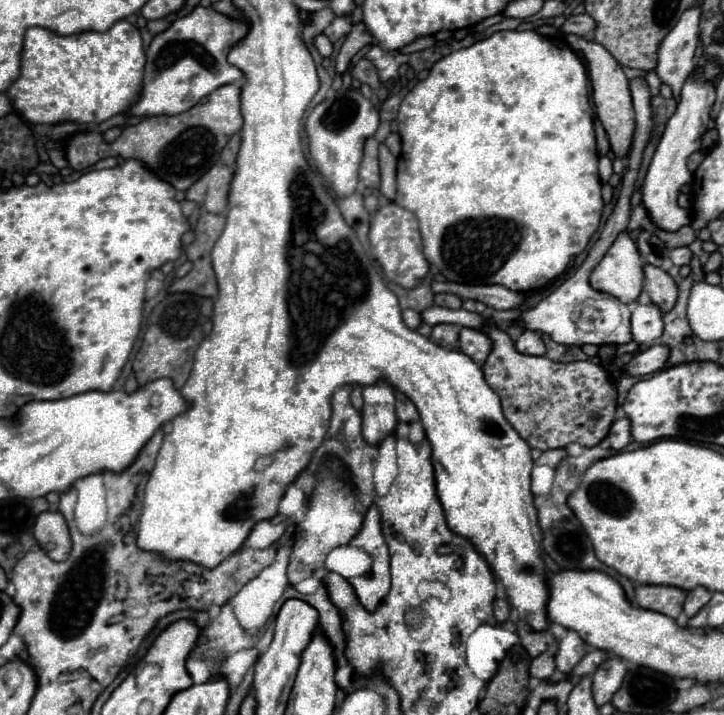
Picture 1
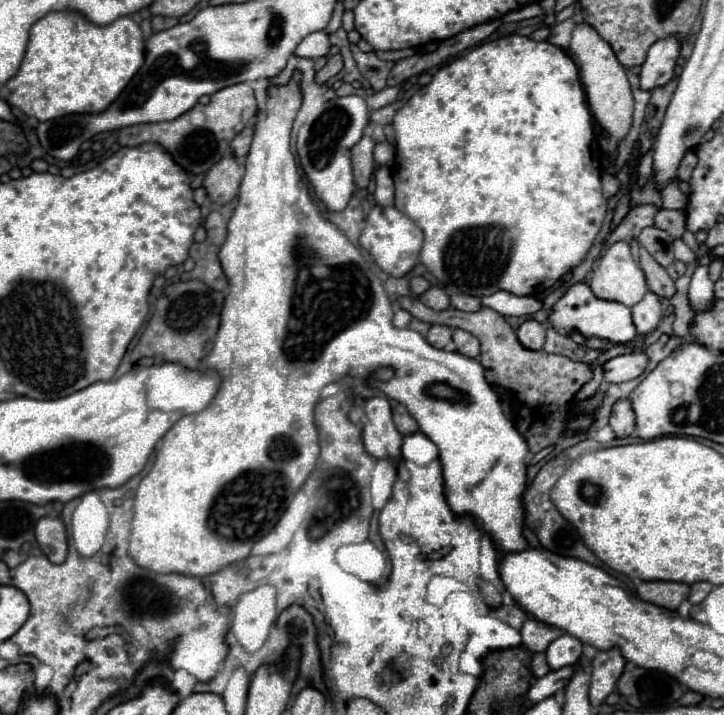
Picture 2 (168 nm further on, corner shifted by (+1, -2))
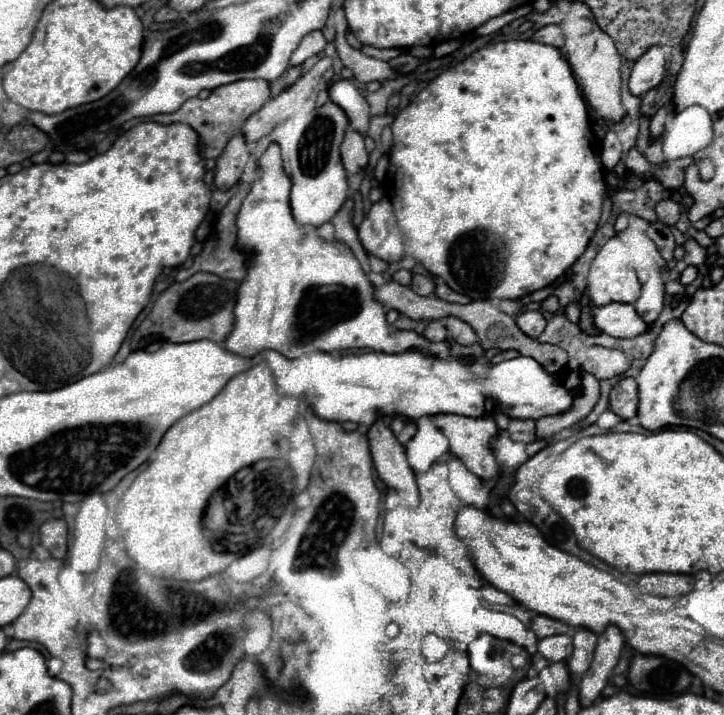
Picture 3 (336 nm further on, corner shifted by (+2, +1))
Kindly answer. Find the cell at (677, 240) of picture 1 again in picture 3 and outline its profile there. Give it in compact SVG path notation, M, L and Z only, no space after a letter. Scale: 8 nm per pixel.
M669 198L669 200L661 200L655 210L657 210L659 222L663 222L663 224L667 224L667 226L675 226L677 220L679 220L679 216L681 216L679 204L677 204L675 200L671 200L671 198Z

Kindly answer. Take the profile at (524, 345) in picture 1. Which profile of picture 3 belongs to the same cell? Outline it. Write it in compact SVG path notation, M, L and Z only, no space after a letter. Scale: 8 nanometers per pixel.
M527 310L527 312L519 314L515 320L517 320L517 326L531 338L539 338L547 324L547 320L543 318L543 314L539 310Z

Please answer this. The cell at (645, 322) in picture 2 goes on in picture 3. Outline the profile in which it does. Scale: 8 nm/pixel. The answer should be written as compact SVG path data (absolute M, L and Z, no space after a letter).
M653 270L641 290L639 300L633 304L637 314L645 320L645 324L653 324L657 320L657 316L661 314L663 296L665 296L665 288L663 288L663 280L661 280L661 272Z

